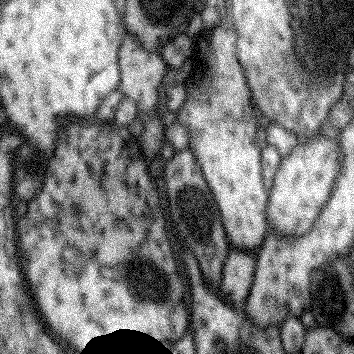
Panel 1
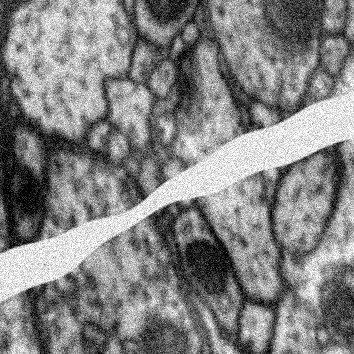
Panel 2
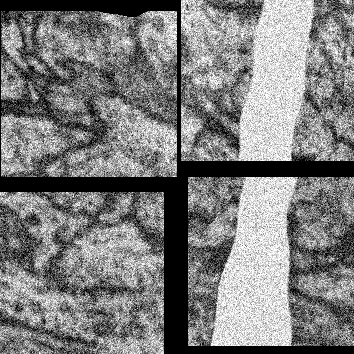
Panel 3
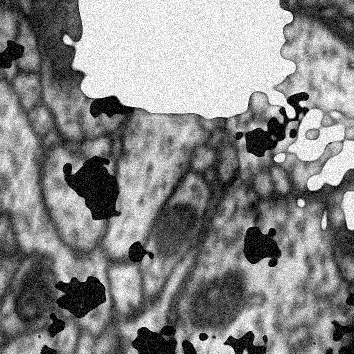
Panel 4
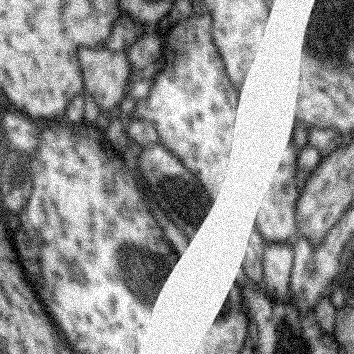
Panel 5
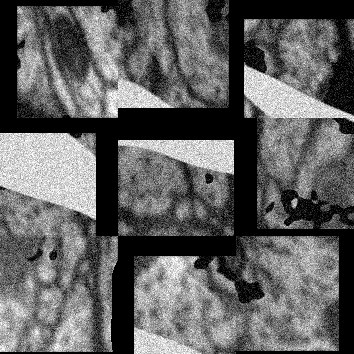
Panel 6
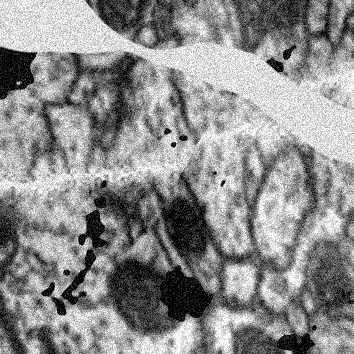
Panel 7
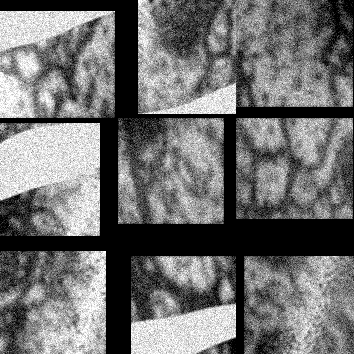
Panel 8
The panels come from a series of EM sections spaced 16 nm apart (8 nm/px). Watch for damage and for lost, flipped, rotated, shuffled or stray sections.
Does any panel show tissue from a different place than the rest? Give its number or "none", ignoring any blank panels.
3

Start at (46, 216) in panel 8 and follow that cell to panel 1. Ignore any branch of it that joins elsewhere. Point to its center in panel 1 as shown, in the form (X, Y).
(178, 135)

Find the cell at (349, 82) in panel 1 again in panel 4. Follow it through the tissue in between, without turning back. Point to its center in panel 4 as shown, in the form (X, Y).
(27, 86)

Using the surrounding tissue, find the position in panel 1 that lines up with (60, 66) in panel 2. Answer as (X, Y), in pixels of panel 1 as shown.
(48, 64)

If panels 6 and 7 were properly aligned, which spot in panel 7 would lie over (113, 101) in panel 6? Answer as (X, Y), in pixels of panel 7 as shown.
(231, 277)

